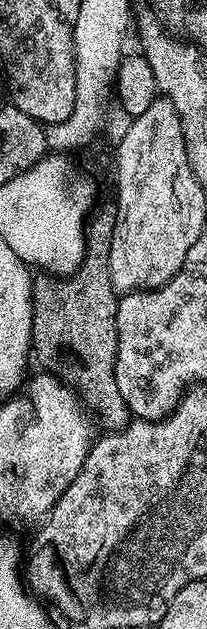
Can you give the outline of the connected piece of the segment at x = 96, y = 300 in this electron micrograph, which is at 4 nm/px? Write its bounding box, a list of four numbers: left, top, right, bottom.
[32,207,132,432]

